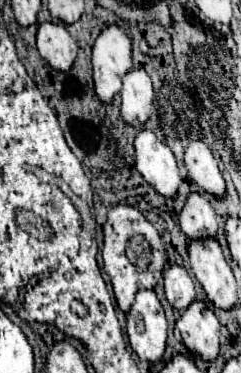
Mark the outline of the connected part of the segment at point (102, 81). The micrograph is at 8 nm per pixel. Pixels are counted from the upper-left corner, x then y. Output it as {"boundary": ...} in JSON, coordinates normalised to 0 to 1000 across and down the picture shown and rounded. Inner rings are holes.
{"boundary":[[[444,64],[386,118],[394,247],[427,273],[502,241],[502,204],[544,188],[544,102],[494,64]]]}

